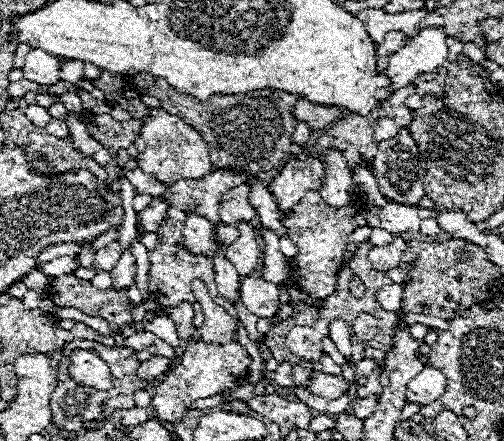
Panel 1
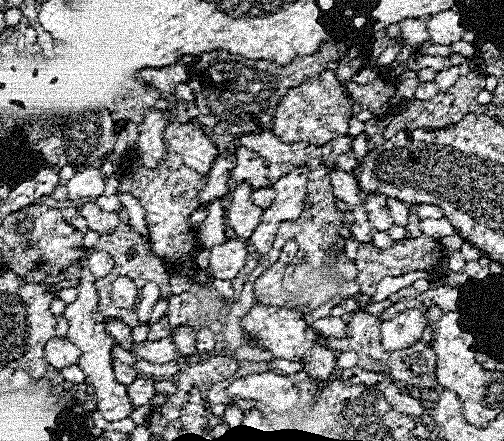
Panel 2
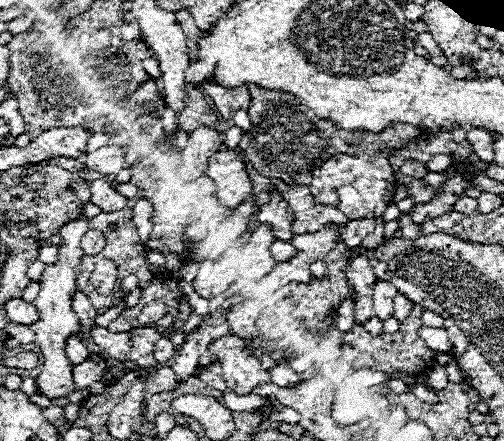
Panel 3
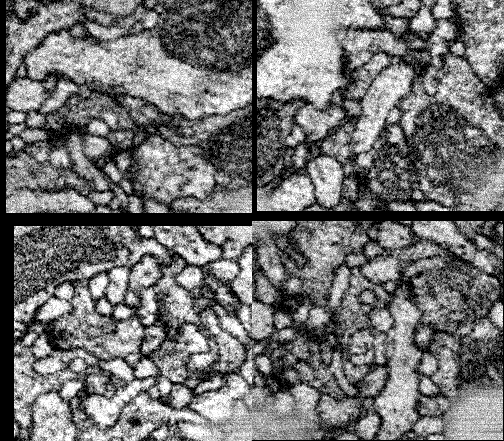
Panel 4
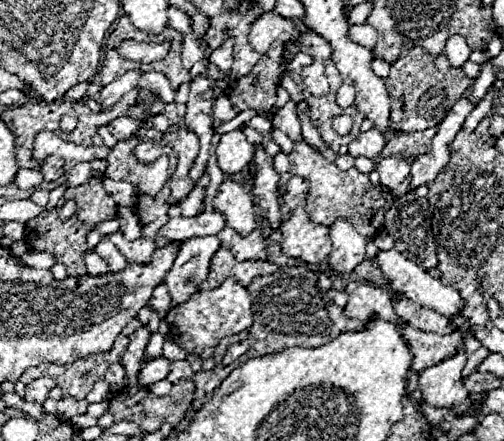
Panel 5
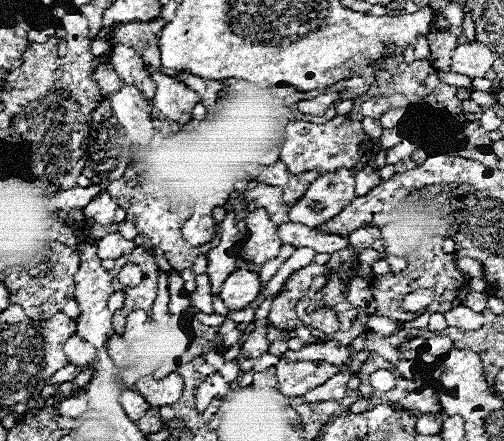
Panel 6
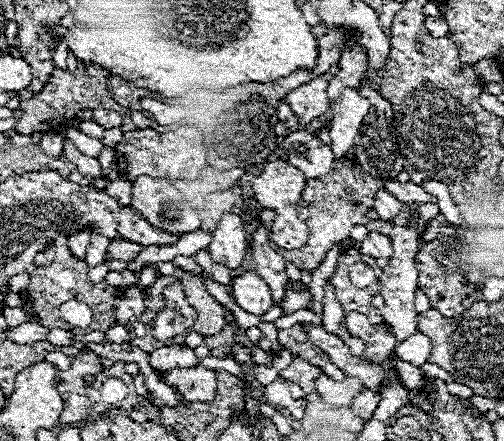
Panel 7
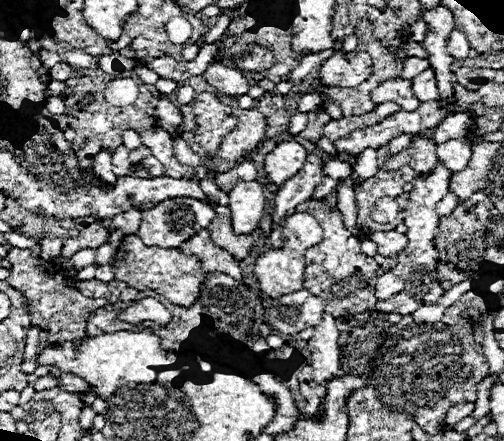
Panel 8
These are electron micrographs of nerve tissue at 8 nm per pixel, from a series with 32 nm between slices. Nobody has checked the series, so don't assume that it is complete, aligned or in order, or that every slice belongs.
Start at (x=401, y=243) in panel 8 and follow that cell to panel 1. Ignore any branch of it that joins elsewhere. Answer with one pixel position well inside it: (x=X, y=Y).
(x=384, y=258)

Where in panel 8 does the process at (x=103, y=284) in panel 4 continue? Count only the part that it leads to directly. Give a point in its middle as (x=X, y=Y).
(x=102, y=167)

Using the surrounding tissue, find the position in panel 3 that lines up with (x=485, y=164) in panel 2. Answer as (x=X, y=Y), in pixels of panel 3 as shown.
(x=499, y=294)

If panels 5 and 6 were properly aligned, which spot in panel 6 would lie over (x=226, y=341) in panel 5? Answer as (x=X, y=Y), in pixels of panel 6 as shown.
(x=320, y=118)

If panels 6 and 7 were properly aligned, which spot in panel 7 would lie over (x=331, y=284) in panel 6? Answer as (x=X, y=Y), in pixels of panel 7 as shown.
(x=160, y=294)

